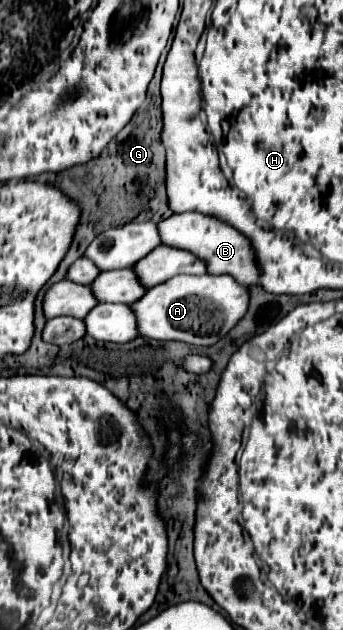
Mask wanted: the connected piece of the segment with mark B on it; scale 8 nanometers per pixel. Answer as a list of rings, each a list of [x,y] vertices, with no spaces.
[[[200,212],[172,214],[170,218],[158,222],[158,234],[160,234],[162,244],[180,248],[180,250],[186,250],[186,252],[192,252],[194,256],[198,256],[206,264],[206,272],[210,276],[228,274],[242,286],[256,284],[256,280],[258,280],[258,264],[256,264],[250,242],[240,232],[236,232],[232,226],[224,224],[218,218],[204,216]]]

